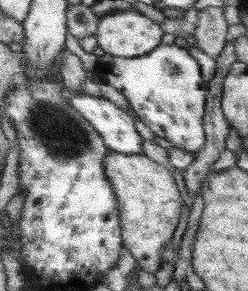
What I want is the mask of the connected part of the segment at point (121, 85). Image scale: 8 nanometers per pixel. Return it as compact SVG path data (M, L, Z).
M161 44L150 54L134 58L120 58L109 55L97 57L97 69L103 73L107 84L116 88L127 99L136 115L159 137L163 137L173 144L173 147L198 153L205 145L205 99L207 99L208 85L201 77L201 65L197 59L189 54L189 50L175 44Z

